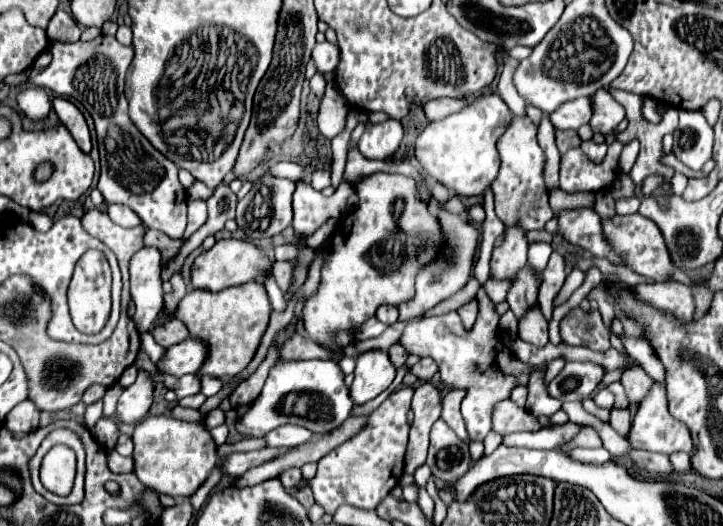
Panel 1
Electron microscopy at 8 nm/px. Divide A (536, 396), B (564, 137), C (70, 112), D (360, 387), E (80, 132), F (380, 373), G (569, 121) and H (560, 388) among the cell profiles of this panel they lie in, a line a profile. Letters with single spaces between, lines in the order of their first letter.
A
B
C E
D F
G
H

